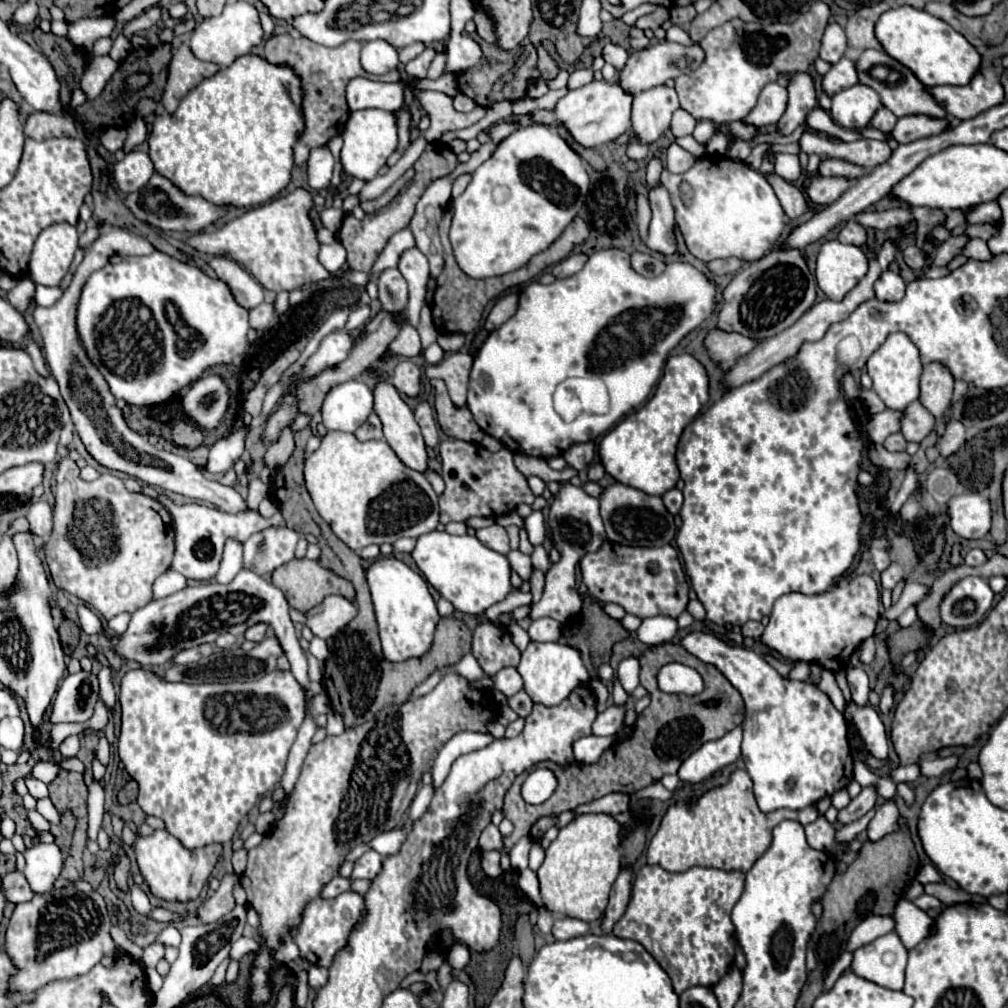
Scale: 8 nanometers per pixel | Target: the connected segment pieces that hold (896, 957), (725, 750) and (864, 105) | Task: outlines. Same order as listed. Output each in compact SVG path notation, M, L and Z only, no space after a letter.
M895 931L877 937L873 943L867 943L855 951L855 959L851 969L889 989L903 989L905 983L905 963L907 963L907 949L901 943Z
M735 727L727 735L715 741L707 741L693 755L689 755L679 767L679 779L685 783L699 783L707 775L719 771L725 765L735 763L741 755L741 727Z
M853 85L849 89L839 91L833 97L833 107L831 107L831 117L837 125L845 129L855 129L861 131L869 125L871 117L875 111L881 107L881 99L877 91L873 91L867 85Z

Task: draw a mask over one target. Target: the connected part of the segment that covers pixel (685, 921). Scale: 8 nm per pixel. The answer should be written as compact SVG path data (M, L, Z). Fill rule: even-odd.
M645 865L633 881L633 897L623 917L613 925L613 935L621 939L633 939L641 943L653 959L667 971L673 991L681 991L703 985L713 987L733 965L735 959L735 927L731 923L731 909L739 901L745 885L745 873L723 871L715 867L691 867L683 873L669 873L657 865Z

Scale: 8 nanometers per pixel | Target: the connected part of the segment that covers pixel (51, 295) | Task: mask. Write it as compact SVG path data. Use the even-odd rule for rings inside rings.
M35 285L35 295L33 295L33 301L37 305L43 305L43 307L49 307L53 305L59 297L63 295L63 291L59 287L45 287L45 285Z

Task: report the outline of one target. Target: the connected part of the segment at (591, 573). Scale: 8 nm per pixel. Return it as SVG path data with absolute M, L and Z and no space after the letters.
M605 541L595 553L587 553L581 561L581 575L585 565L585 585L599 603L617 603L627 613L641 619L667 615L677 619L689 601L689 583L685 579L679 553L671 545L663 547L631 547Z

